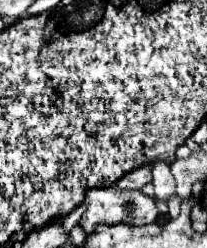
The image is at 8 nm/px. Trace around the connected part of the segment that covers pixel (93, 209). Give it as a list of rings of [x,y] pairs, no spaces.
[[[117,186],[87,190],[87,212],[79,224],[85,232],[93,232],[97,224],[151,224],[157,220],[157,206],[151,196],[137,190],[121,192]]]

